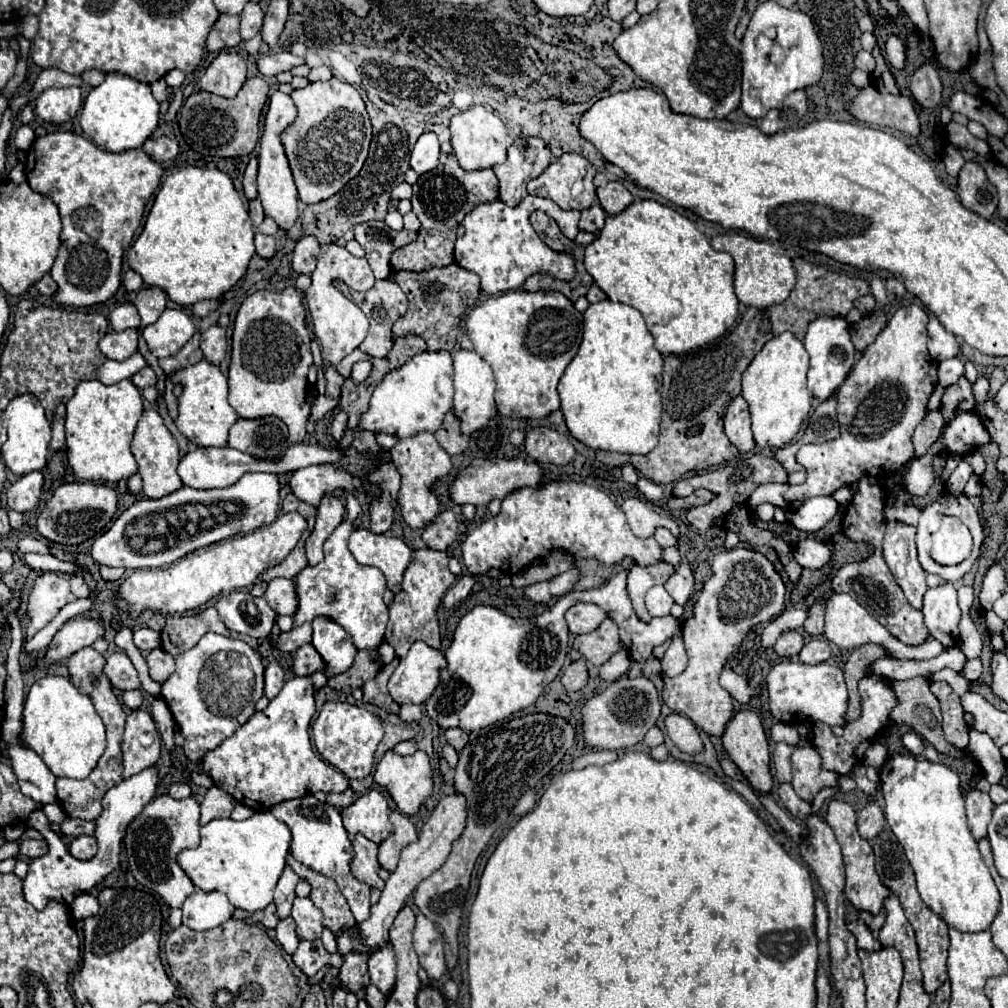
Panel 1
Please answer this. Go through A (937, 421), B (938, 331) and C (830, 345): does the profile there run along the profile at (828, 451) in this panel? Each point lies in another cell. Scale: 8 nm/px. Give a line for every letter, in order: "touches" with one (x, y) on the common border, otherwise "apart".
A: touches (913, 435)
B: touches (927, 340)
C: touches (847, 375)

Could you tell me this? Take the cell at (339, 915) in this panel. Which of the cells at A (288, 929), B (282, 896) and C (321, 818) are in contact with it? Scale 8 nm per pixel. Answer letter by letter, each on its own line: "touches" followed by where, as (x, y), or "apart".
A: apart
B: touches (293, 870)
C: touches (332, 879)

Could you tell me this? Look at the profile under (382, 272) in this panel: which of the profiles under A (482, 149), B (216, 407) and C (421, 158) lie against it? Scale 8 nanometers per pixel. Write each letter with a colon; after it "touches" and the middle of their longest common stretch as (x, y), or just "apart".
A: apart
B: apart
C: apart

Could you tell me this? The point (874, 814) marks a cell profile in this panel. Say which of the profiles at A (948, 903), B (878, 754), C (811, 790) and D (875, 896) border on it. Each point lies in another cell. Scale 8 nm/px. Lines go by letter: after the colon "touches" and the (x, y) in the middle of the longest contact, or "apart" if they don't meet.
A: touches (884, 817)
B: apart
C: apart
D: touches (857, 828)

